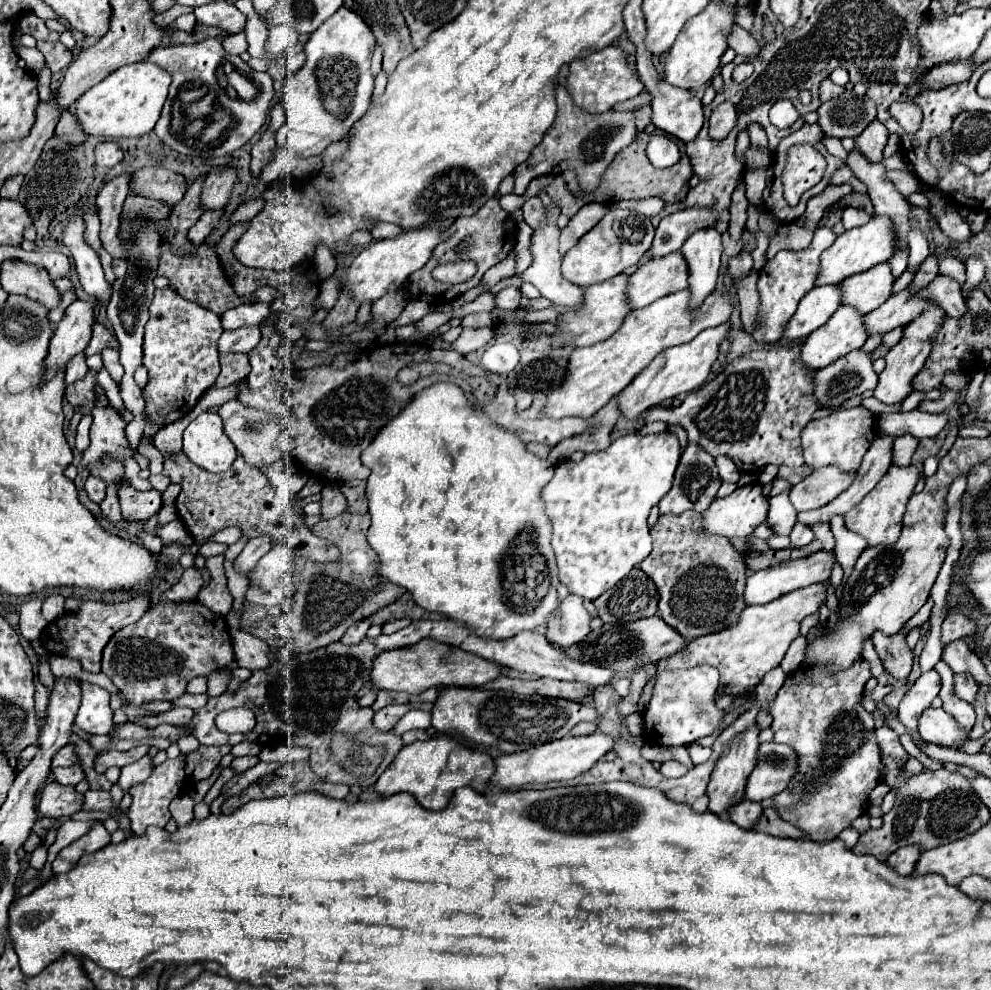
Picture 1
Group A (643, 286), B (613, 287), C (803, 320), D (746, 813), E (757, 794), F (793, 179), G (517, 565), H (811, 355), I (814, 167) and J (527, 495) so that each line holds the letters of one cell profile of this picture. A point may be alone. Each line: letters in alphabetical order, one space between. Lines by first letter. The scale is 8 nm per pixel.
A
B
C
D
E
F I
G J
H

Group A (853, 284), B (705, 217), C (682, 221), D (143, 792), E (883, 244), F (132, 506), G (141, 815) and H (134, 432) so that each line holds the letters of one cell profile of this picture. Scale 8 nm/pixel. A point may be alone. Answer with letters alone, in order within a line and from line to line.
A
B C
D G
E
F
H

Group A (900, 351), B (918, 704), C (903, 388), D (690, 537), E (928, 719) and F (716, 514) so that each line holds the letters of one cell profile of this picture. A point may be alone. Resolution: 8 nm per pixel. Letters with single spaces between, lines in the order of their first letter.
A C
B
D
E
F

